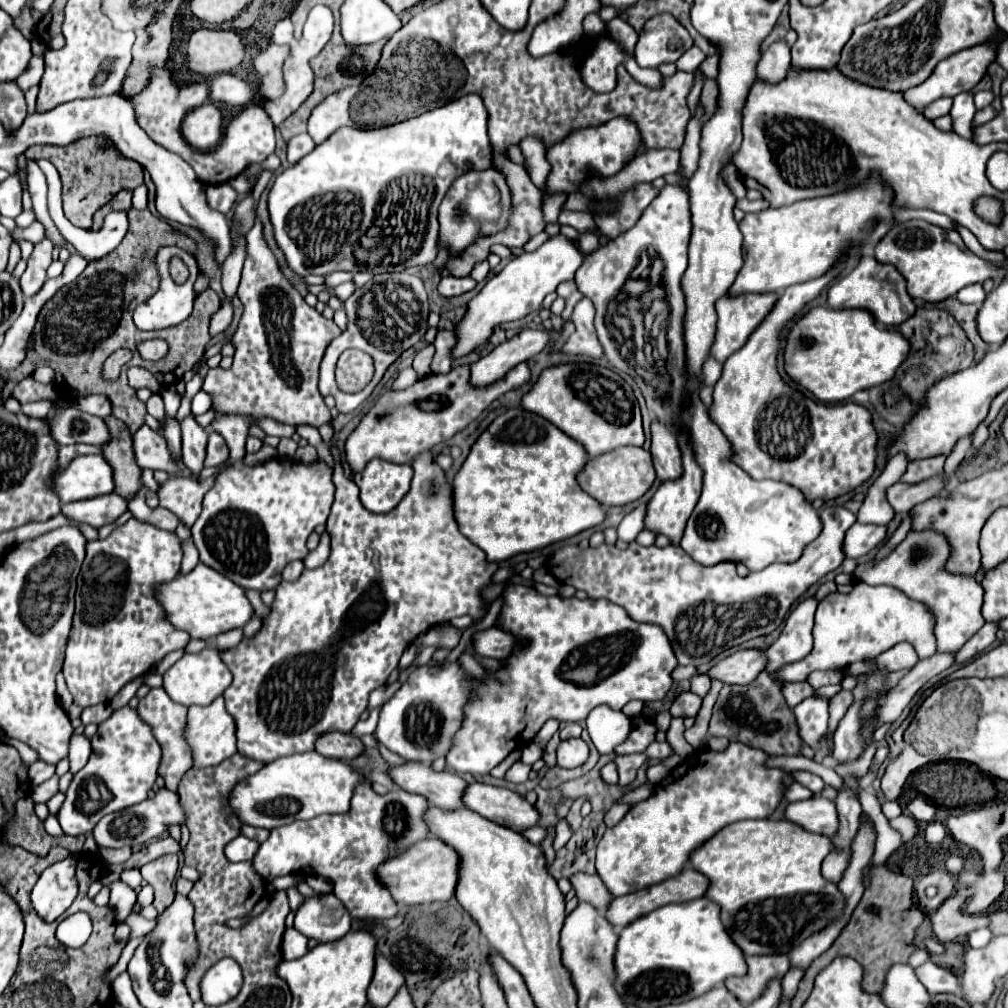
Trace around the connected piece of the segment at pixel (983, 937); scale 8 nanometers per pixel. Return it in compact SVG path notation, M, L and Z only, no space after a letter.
M975 929L967 935L967 947L981 947L987 945L987 939L991 939L991 931L989 929Z

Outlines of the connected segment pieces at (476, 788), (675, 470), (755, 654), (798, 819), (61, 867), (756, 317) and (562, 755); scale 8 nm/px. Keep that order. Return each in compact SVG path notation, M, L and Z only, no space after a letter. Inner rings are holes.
M485 783L467 785L463 791L463 805L513 831L533 827L539 819L537 809L519 793Z
M655 419L651 421L651 455L657 477L661 481L681 477L683 467L681 467L681 449L677 437L669 429L669 425L663 425L661 421Z
M737 651L713 665L707 675L725 685L747 685L765 669L765 663L767 659L763 657L763 651Z
M811 797L805 801L795 801L785 807L783 817L807 831L833 837L839 821L837 821L837 809L835 803L823 797Z
M71 853L67 859L45 869L33 887L31 906L46 922L53 922L63 915L75 901L77 861L79 853ZM57 897L61 897L61 903L57 903Z
M725 293L719 301L717 301L717 337L715 343L711 347L711 355L717 361L725 361L729 355L733 355L739 347L745 345L745 341L749 339L749 335L761 325L761 321L771 313L771 309L775 307L779 295L777 293L741 293L739 297L731 297L729 293Z
M567 739L557 747L557 765L559 767L579 767L589 757L589 747L583 739Z

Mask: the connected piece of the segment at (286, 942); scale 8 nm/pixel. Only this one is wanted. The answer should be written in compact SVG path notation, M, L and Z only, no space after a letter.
M289 927L283 935L283 941L281 941L281 955L285 961L289 959L299 959L307 953L307 937L303 937L299 931L295 931L293 927Z

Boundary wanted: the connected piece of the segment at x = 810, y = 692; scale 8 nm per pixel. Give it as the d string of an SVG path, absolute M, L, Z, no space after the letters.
M785 683L783 685L783 697L787 701L787 705L793 709L795 705L799 705L803 699L807 697L817 697L815 689L809 683Z

